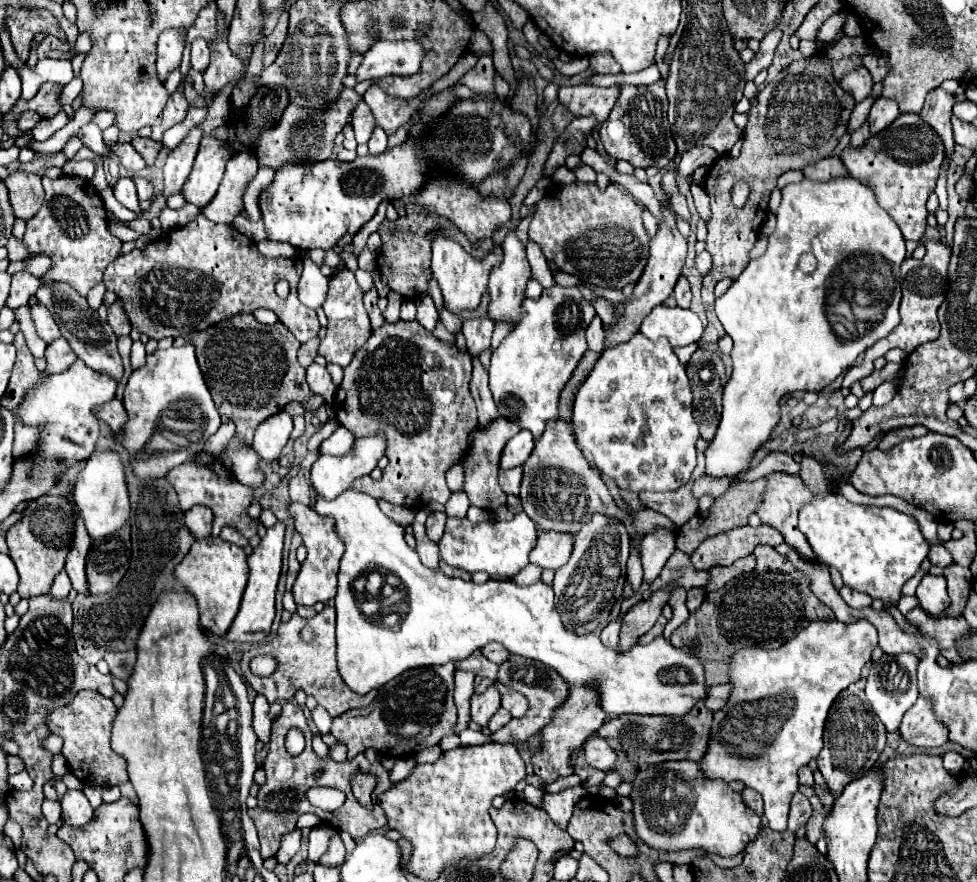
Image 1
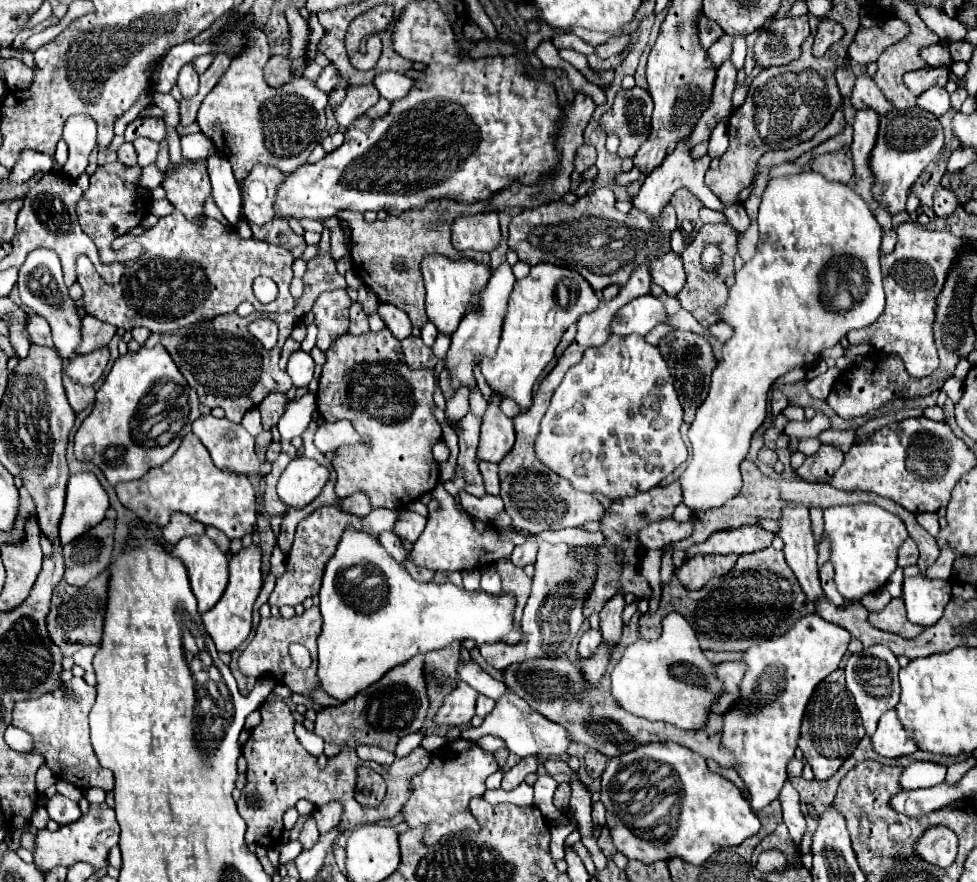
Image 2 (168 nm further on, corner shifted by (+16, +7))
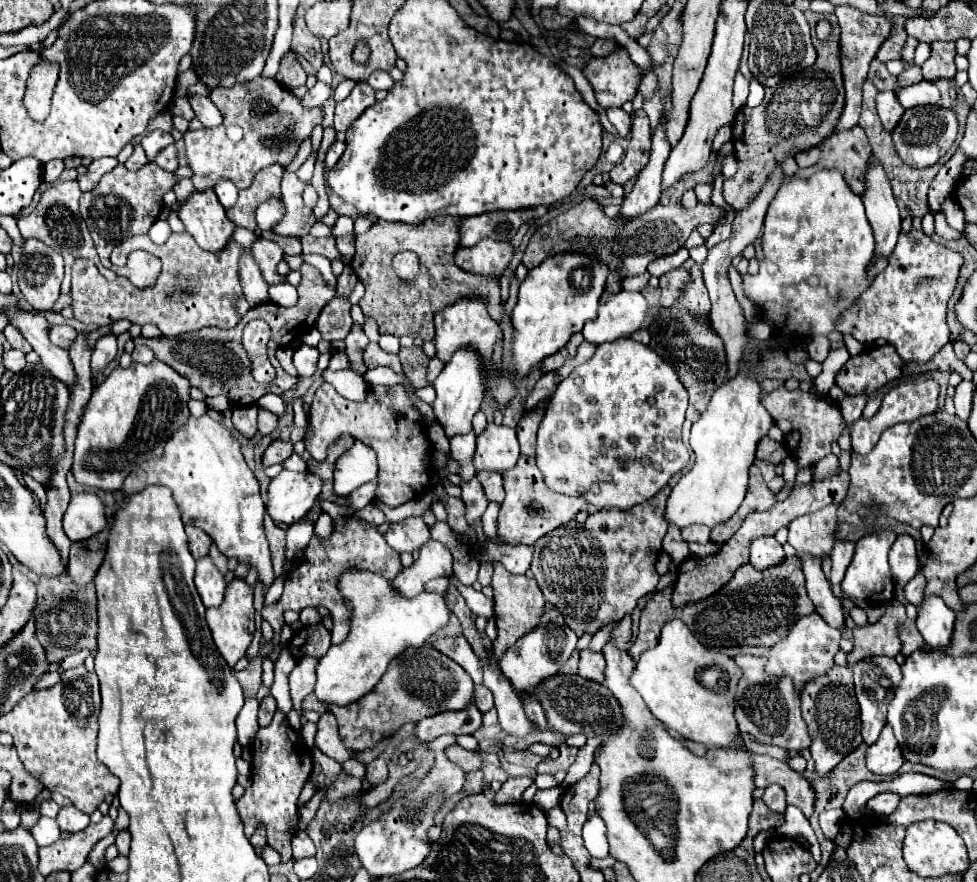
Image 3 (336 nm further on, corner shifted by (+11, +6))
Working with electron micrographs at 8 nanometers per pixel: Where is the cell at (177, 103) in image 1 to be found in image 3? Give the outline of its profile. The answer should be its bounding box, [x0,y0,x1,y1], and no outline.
[141,129,175,161]

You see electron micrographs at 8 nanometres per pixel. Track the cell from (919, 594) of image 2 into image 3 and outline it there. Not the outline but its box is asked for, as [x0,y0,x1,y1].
[917,595,955,645]

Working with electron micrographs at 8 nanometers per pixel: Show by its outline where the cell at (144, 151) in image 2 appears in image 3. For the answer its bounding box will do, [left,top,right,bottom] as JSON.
[155,145,177,171]

